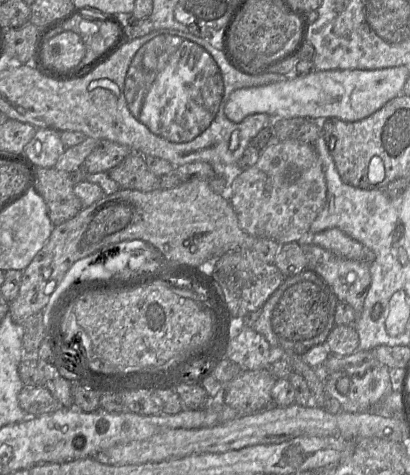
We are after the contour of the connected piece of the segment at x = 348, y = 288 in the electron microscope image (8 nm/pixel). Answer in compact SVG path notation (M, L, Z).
M311 242L301 243L301 247L307 258L307 268L324 279L339 301L349 304L354 309L357 322L371 283L369 263L340 257Z

